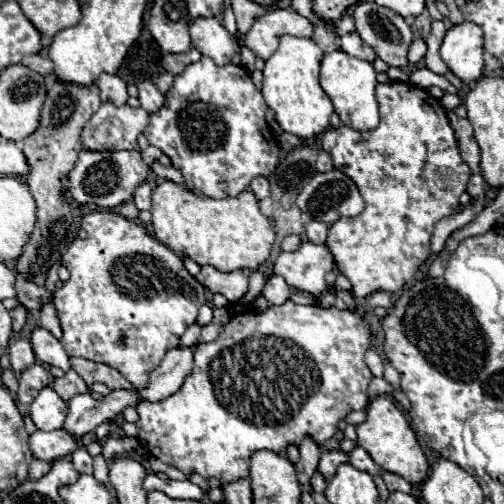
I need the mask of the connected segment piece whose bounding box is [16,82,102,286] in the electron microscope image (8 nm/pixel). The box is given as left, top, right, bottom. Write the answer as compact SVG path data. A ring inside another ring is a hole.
M54 82L54 86L48 90L48 96L42 106L42 118L40 126L22 142L18 142L20 150L28 158L30 172L26 174L26 184L36 200L36 228L30 236L30 242L24 246L22 256L16 260L16 270L20 276L28 278L30 282L36 282L38 286L44 284L48 270L52 264L60 260L64 250L74 242L76 238L76 224L72 216L72 206L62 192L62 180L72 172L72 166L76 164L76 158L82 150L80 146L80 130L92 118L92 114L100 108L100 96L98 88L92 86L76 86L76 84L64 84Z

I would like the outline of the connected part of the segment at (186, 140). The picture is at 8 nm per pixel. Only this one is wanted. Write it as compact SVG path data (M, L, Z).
M202 56L174 78L172 88L166 92L164 106L150 116L144 136L172 160L172 166L182 172L192 190L198 190L210 198L238 196L248 188L252 178L270 176L280 160L280 146L266 124L264 112L266 102L242 66L216 66L208 56Z

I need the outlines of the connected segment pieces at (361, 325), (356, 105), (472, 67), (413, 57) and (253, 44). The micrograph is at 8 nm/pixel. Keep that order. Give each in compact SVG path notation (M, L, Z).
M286 300L280 306L272 306L268 308L264 314L258 312L242 312L242 314L234 314L228 322L228 326L224 328L224 332L210 344L198 344L194 350L194 370L192 374L184 380L182 388L172 394L172 398L164 398L164 402L138 402L136 404L136 412L138 412L138 442L156 458L160 458L164 464L178 468L180 472L184 472L186 476L190 474L200 474L202 478L216 478L220 480L222 486L226 486L228 482L240 480L240 478L248 478L248 464L250 464L250 456L258 450L274 450L280 456L286 456L286 448L290 444L300 444L304 434L310 434L316 442L326 442L328 438L332 438L336 434L336 424L352 410L364 410L368 406L368 384L372 380L372 372L364 362L364 354L370 348L370 328L368 324L356 316L350 310L340 312L338 308L322 308L322 306L300 306L294 304L292 300Z
M334 50L324 56L322 70L320 70L320 86L328 94L334 104L336 114L340 116L342 124L354 130L374 130L380 122L378 118L378 102L374 96L376 88L376 70L370 62L352 58L342 50Z
M462 22L448 28L440 56L448 68L464 80L464 84L474 84L482 76L484 68L484 34L474 22Z
M414 40L410 50L408 50L408 62L414 66L424 58L424 54L426 54L426 42L424 40Z
M274 10L272 14L260 16L254 22L252 30L242 36L242 40L244 40L246 48L252 50L258 58L268 60L276 52L278 40L284 34L310 38L312 30L314 30L312 22L304 16L300 16L298 12L294 12L294 10Z

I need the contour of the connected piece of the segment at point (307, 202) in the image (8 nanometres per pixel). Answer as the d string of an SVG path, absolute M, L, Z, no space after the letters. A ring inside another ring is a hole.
M340 170L316 174L298 194L296 206L314 220L334 224L342 216L358 216L364 198L356 184Z

